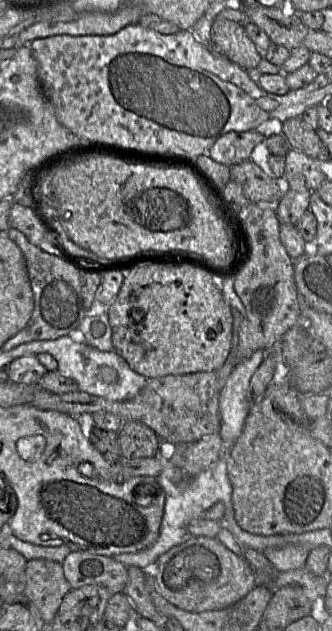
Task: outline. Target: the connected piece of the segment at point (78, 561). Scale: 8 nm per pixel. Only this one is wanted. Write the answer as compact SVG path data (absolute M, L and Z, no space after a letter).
M72 551L61 564L72 589L100 585L112 594L124 593L128 567L113 557Z

